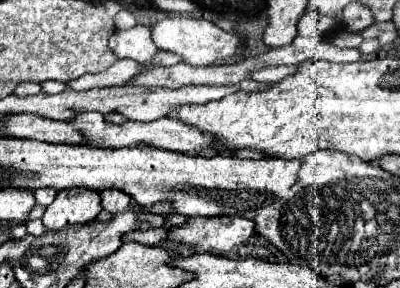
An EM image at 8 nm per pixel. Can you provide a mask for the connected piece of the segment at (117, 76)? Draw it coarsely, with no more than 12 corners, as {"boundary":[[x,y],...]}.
{"boundary":[[117,60],[99,74],[71,80],[71,90],[125,86],[139,74],[139,62]]}

